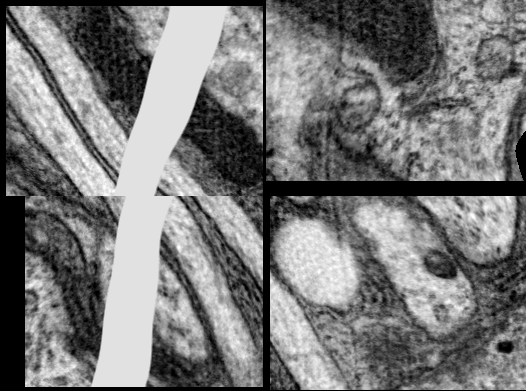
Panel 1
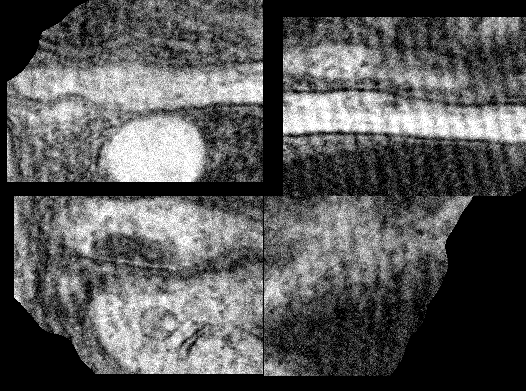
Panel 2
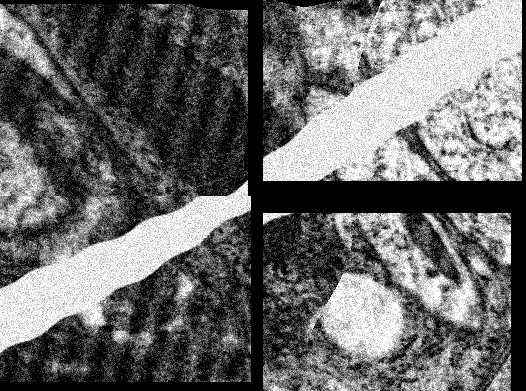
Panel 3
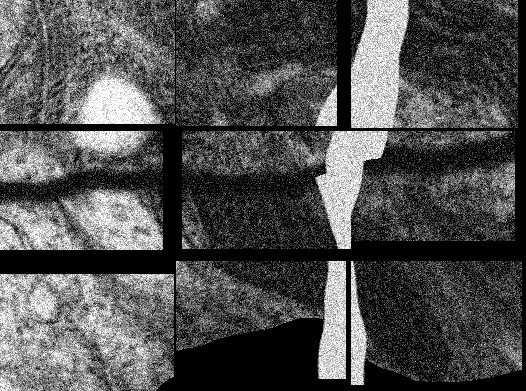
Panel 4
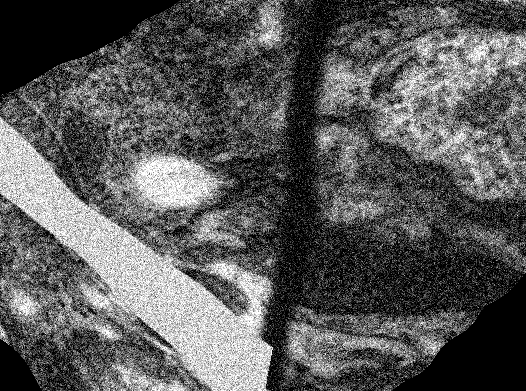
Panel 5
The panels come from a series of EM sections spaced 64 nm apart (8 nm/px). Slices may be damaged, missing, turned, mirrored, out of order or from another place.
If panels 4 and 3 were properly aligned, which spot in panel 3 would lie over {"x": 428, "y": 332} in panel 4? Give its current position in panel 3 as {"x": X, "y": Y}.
{"x": 74, "y": 29}

